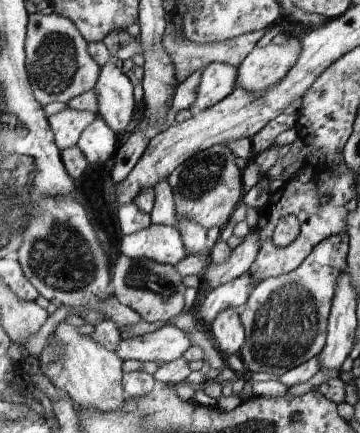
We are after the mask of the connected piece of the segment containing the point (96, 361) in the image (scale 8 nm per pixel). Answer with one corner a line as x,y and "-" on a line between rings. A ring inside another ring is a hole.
63,323
57,334
57,347
49,346
39,356
39,366
56,388
65,390
77,408
112,412
124,406
128,396
124,389
124,362
118,353
108,350
92,336
78,333
76,327
-
64,349
64,352
58,352

